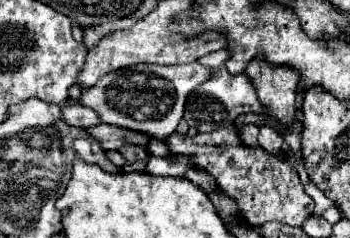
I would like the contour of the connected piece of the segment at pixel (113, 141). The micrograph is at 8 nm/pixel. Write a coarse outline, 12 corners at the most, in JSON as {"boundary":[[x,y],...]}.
{"boundary":[[106,125],[90,127],[106,151],[124,145],[148,149],[150,135]]}

